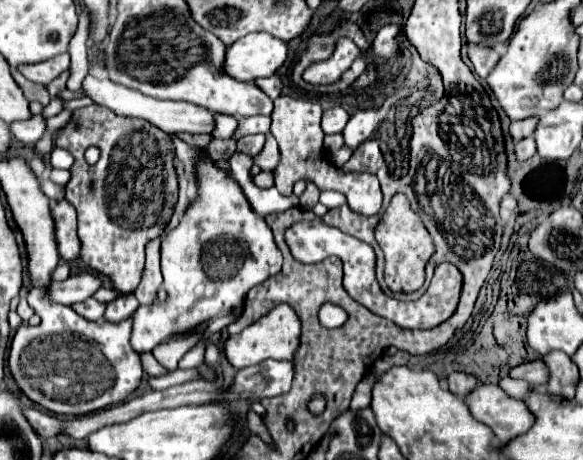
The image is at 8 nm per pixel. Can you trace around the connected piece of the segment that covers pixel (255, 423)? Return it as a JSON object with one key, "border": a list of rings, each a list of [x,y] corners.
{"border":[[[254,411],[248,413],[248,427],[250,427],[250,431],[256,433],[264,443],[274,443],[272,437],[270,437],[270,433],[268,433],[268,429],[266,429],[266,425],[264,425],[264,421],[262,421],[262,417],[256,415]]]}

